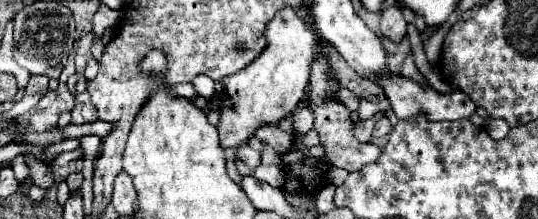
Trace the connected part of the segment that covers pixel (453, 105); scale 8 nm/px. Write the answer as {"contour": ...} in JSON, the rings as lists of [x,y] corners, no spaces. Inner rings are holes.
{"contour":[[[392,73],[392,83],[380,83],[384,87],[384,93],[392,105],[392,111],[398,119],[412,119],[416,115],[426,115],[428,121],[458,121],[464,117],[470,117],[476,111],[476,105],[468,95],[462,91],[452,91],[452,93],[438,93],[428,85],[420,85],[412,79],[402,77],[400,73]]]}

